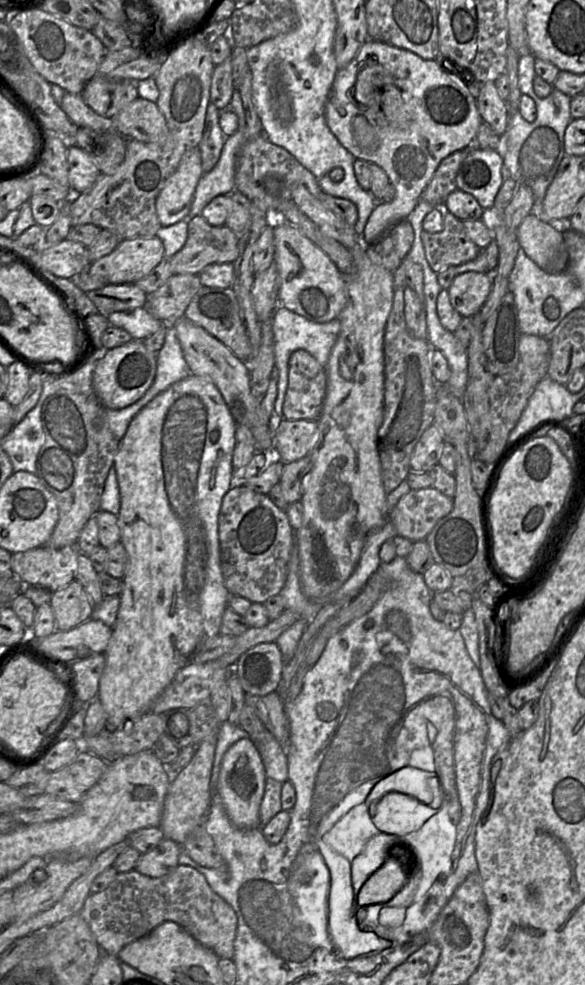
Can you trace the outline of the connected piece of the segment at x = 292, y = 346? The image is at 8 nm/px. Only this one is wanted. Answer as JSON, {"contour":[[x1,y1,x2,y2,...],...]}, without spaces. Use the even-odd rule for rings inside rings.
{"contour":[[282,305,278,306,272,316,272,331,274,335,274,357,278,369,277,397,274,404,274,413,281,419,283,404,288,388,289,359,297,350,304,350,314,357,317,362,326,368,331,351,340,333,341,324,338,318,326,323,314,323,300,316]]}

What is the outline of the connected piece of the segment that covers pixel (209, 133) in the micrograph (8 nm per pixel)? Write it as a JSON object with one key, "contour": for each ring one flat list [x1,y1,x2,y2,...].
{"contour":[[230,103,223,109,218,109,214,104,208,104,206,115,205,115,205,122,204,122,204,130,201,137,200,142,198,143,197,147,201,153,201,166,204,173,210,172,213,167,216,165,217,161,219,160,225,138,226,136,222,132,219,126,219,116,221,112,231,111]]}

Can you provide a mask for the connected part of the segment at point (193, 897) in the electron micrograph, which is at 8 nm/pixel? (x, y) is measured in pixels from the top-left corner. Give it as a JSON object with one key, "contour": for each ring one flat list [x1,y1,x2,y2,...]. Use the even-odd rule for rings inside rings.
{"contour":[[179,864,172,873,157,878,143,875,135,869,128,872,119,872,116,878,110,883,110,885,106,889,98,893,90,893,90,895,86,898,85,903,79,914,89,925,102,951,114,956,118,956,119,952,126,945,149,934,153,929,155,929,158,925,165,921,173,921,182,926,199,943,212,949,219,956,219,958,233,959,234,956,234,940,238,924,237,915,231,905,228,904,222,897,220,897,211,889,204,875,191,866]]}

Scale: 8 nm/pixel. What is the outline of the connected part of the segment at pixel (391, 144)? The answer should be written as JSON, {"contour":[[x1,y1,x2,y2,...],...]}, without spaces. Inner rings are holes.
{"contour":[[368,39,360,47,355,58,346,67,338,69,326,103,325,118,327,126,341,145,356,159,381,167,396,190,392,201,375,206,362,236,364,245,373,244,393,225,408,218,421,199,441,161,456,151,474,145,478,128,482,123,477,108,477,99,470,94,468,88,462,82,446,73,436,59,425,60,409,50,371,39],[376,63,380,64,392,78,392,84,385,86,388,95,391,96,391,106,411,104,411,114,414,122,409,129,395,129,388,122,378,105,377,107,367,108,356,100,354,85,358,74,366,65]]}

